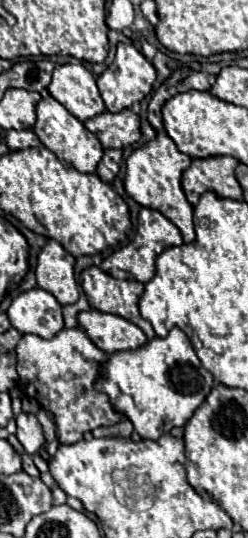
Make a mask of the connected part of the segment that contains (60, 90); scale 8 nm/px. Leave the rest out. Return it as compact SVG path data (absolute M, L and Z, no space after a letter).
M64 63L52 71L48 93L76 119L86 121L104 111L94 75L82 63Z

